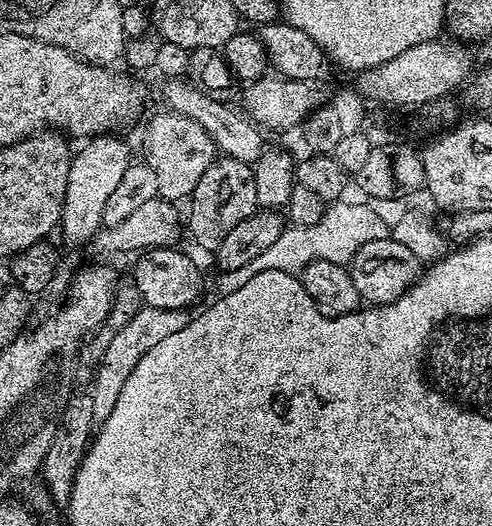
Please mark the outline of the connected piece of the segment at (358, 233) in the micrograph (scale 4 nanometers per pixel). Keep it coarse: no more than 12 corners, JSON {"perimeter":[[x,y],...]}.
{"perimeter":[[330,203],[316,224],[286,227],[241,268],[220,271],[229,295],[265,271],[316,260],[345,266],[390,237],[371,204]]}

